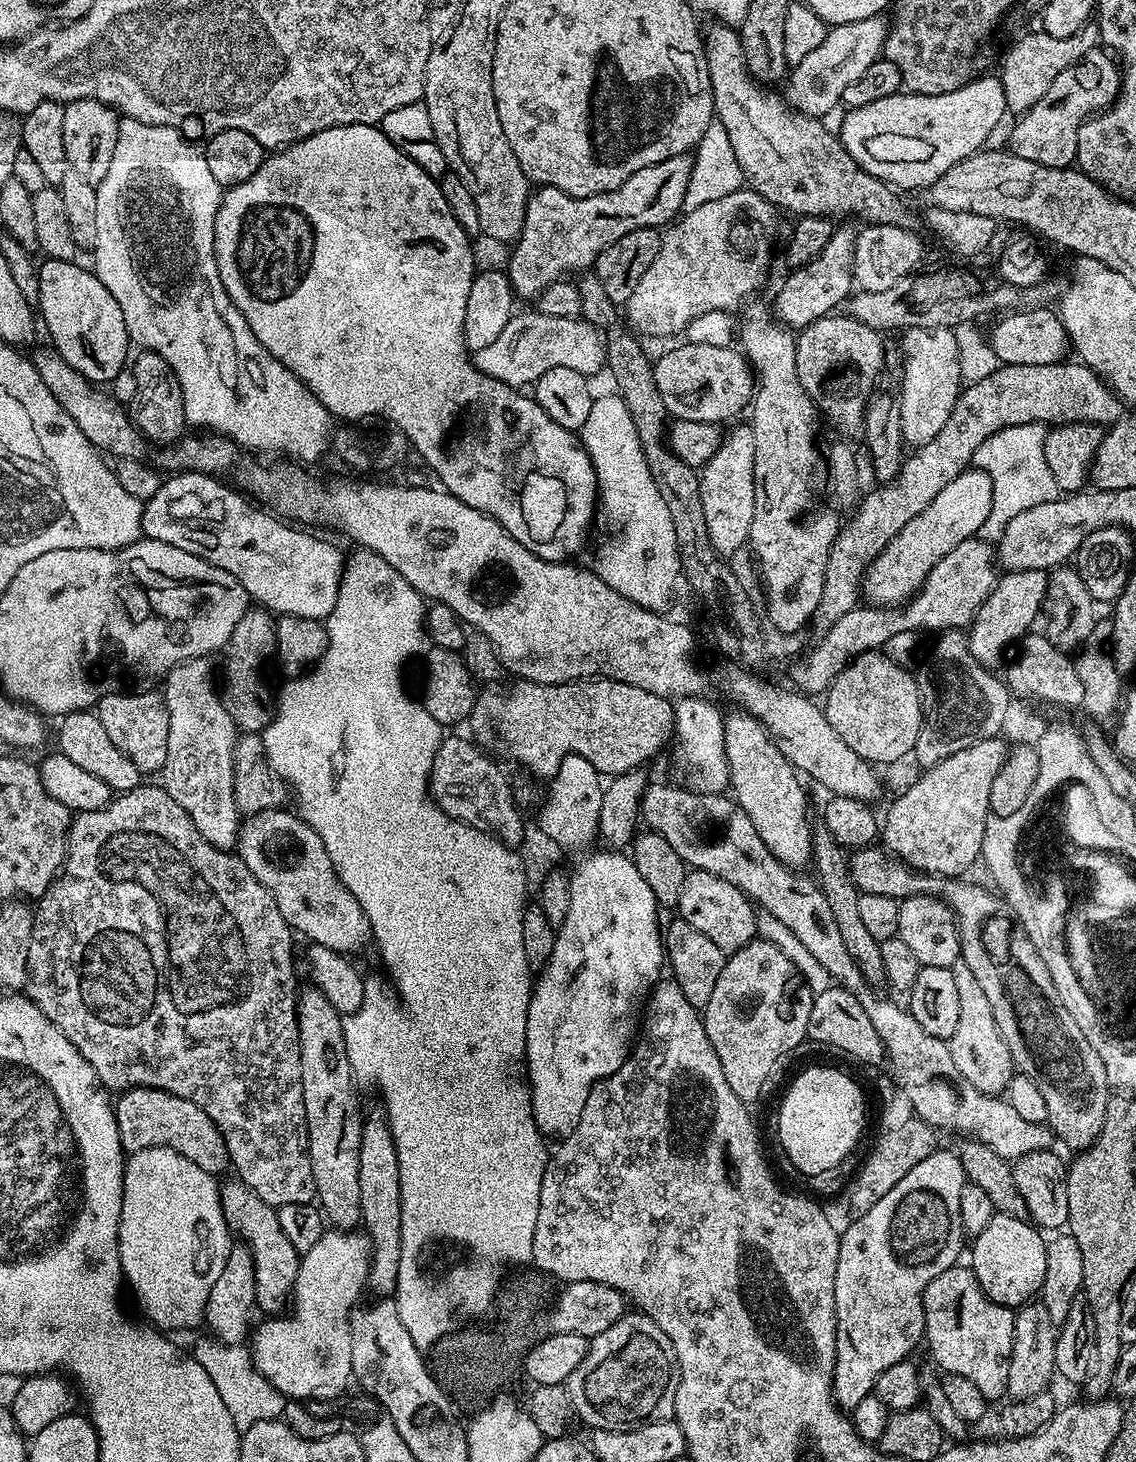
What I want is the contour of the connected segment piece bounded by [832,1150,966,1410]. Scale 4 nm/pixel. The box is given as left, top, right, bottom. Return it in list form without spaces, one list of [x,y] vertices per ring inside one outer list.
[[[937,1150],[930,1154],[930,1158],[922,1158],[922,1162],[918,1162],[918,1166],[914,1166],[914,1170],[910,1170],[910,1174],[906,1174],[906,1178],[902,1178],[902,1182],[898,1182],[898,1186],[894,1186],[894,1190],[890,1190],[890,1194],[886,1194],[879,1202],[874,1202],[874,1206],[870,1206],[870,1210],[859,1213],[855,1217],[856,1221],[840,1232],[840,1249],[838,1250],[838,1270],[834,1274],[834,1310],[836,1311],[836,1366],[834,1368],[834,1386],[833,1392],[836,1395],[836,1402],[841,1409],[851,1410],[854,1406],[858,1406],[858,1402],[862,1402],[862,1398],[873,1395],[876,1383],[878,1382],[878,1374],[882,1374],[882,1370],[887,1370],[890,1366],[894,1366],[894,1362],[902,1362],[909,1359],[916,1348],[916,1343],[924,1340],[924,1291],[926,1286],[930,1286],[930,1282],[934,1282],[934,1278],[938,1278],[938,1274],[942,1274],[946,1270],[957,1267],[960,1251],[964,1248],[964,1240],[966,1233],[962,1222],[962,1206],[959,1199],[966,1183],[966,1177],[962,1170],[962,1162],[959,1155],[955,1151],[943,1152]]]

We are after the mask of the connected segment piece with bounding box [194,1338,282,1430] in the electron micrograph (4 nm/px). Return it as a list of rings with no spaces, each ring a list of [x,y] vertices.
[[[207,1339],[197,1342],[194,1355],[202,1370],[210,1374],[210,1382],[218,1386],[218,1395],[222,1397],[222,1402],[226,1402],[226,1410],[230,1410],[234,1426],[243,1430],[254,1426],[254,1422],[281,1419],[282,1397],[273,1389],[272,1383],[256,1369],[251,1351],[240,1342]]]

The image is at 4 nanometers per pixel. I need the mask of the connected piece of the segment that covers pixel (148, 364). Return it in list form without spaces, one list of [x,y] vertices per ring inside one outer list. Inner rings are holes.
[[[140,350],[137,353],[130,364],[136,383],[136,396],[130,404],[132,422],[145,440],[153,445],[167,446],[181,439],[186,432],[182,386],[178,386],[178,378],[174,374],[174,370],[170,370],[166,358],[147,350]]]

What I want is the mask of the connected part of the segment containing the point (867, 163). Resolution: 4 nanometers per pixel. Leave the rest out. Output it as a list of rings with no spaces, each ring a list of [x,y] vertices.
[[[995,75],[979,76],[946,94],[923,96],[901,90],[890,98],[870,102],[870,106],[847,109],[838,127],[844,149],[863,172],[883,180],[893,189],[926,190],[938,182],[950,166],[981,151],[1008,112],[1000,79]]]

